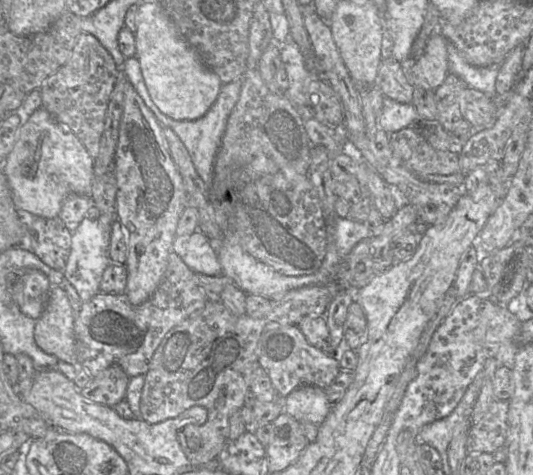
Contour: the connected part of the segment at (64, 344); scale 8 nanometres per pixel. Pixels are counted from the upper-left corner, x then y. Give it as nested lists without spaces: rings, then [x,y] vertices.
[[[61,285],[50,289],[46,308],[37,320],[34,339],[46,353],[76,365],[74,312]]]

